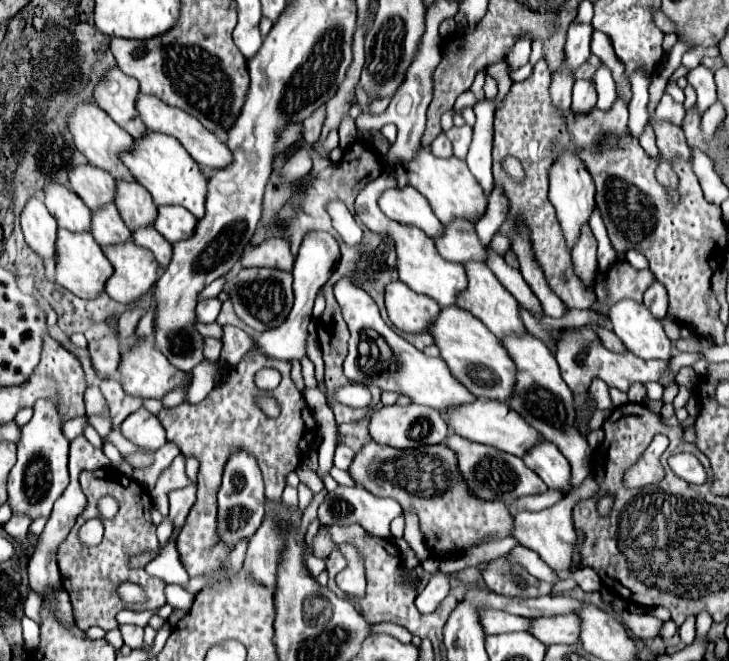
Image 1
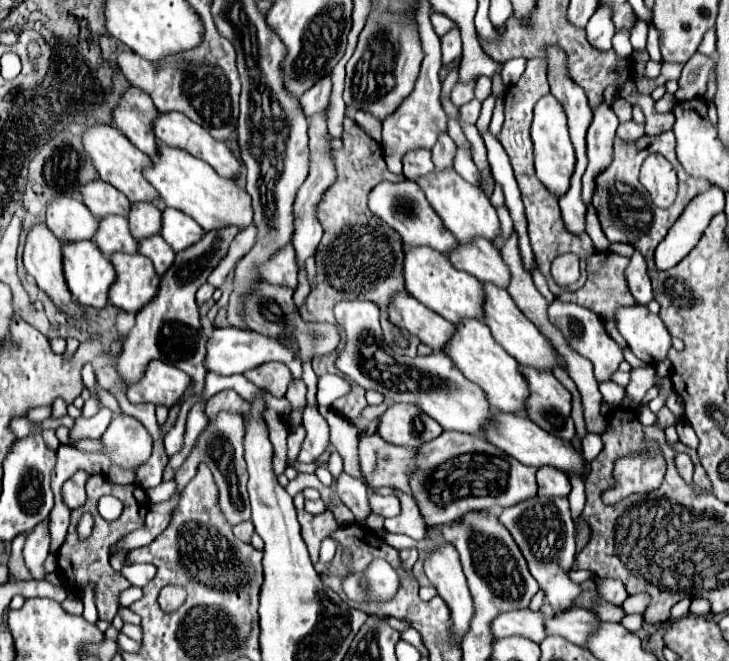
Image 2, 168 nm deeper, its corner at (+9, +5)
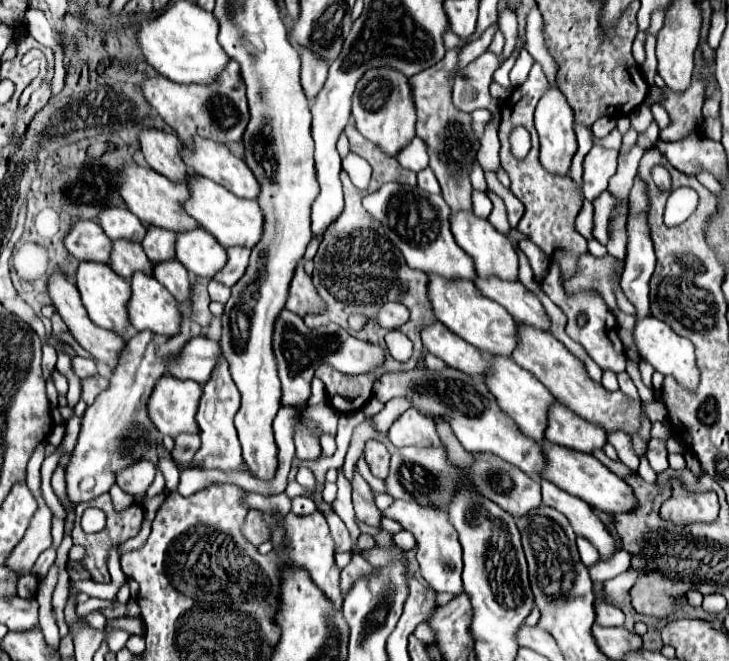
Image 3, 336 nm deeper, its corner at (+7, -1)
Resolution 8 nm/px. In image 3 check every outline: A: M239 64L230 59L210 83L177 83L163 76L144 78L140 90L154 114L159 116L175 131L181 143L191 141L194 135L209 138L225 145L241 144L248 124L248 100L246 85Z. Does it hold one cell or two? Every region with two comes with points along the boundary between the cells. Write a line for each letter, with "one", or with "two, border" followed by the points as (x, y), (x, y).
A: one

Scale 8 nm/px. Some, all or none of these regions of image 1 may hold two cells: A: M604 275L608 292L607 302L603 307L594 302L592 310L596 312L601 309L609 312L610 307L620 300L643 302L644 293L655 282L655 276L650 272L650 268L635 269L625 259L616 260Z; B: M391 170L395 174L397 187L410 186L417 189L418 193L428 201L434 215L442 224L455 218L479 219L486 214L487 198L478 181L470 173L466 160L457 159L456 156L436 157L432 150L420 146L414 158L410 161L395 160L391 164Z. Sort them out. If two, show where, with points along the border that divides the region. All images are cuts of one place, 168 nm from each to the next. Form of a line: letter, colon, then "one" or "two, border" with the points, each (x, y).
A: one
B: one

